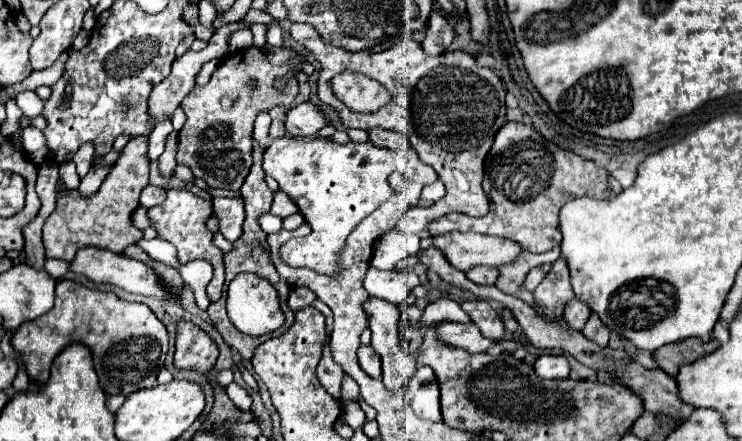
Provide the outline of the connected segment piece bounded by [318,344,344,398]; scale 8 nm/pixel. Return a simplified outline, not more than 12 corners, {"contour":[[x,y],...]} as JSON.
{"contour":[[330,344],[318,364],[318,380],[340,398],[344,370],[334,362]]}

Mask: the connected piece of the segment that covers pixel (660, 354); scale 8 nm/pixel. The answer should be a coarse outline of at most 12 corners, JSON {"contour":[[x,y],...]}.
{"contour":[[700,338],[666,344],[654,352],[658,366],[676,376],[690,364],[720,346]]}

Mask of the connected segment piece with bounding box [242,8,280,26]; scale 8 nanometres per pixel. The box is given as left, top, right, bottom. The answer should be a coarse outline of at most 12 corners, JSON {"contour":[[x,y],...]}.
{"contour":[[253,8],[242,21],[267,26],[280,24],[270,14]]}

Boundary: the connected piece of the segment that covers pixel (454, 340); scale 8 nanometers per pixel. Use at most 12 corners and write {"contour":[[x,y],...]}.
{"contour":[[434,324],[444,344],[486,352],[492,340],[468,324]]}

